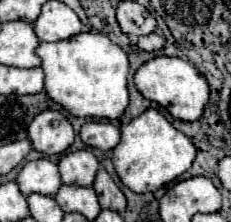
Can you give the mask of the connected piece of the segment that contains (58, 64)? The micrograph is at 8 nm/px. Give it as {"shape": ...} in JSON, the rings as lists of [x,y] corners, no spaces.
{"shape":[[[80,32],[74,38],[62,40],[62,42],[40,42],[36,54],[42,60],[44,70],[44,92],[58,102],[64,110],[68,110],[72,116],[82,118],[106,118],[116,120],[122,116],[122,112],[128,106],[128,56],[126,52],[116,46],[108,36],[100,32]]]}

